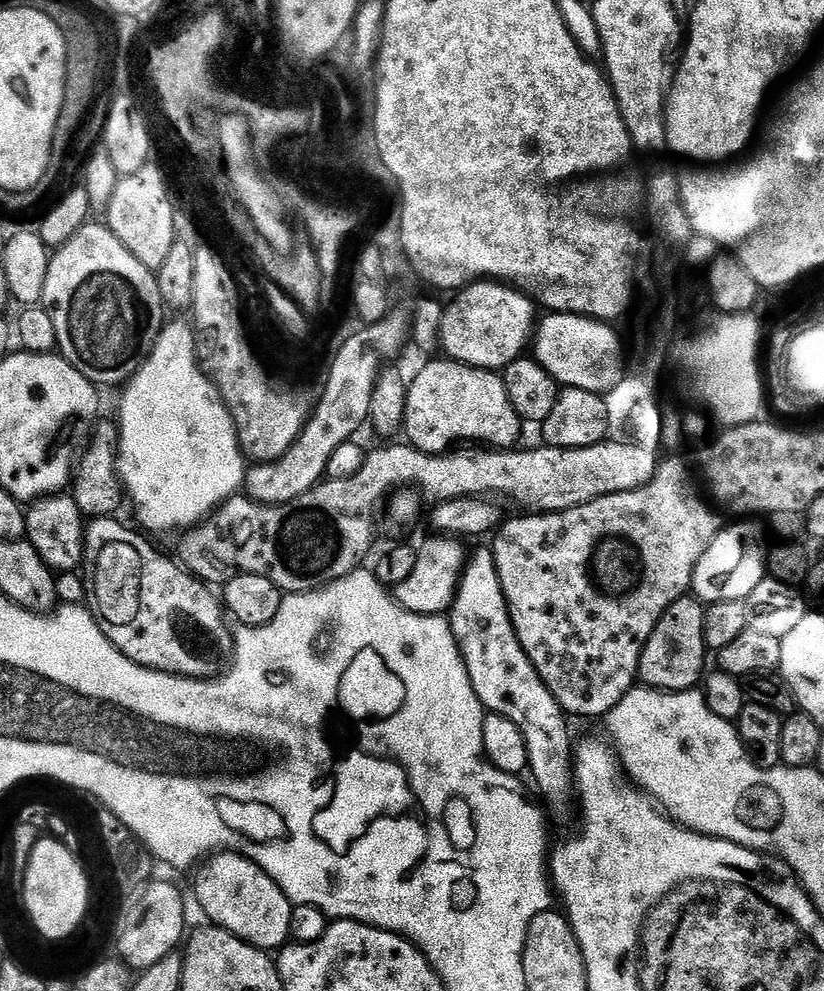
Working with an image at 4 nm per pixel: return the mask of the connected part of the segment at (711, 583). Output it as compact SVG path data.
M748 518L729 523L714 538L714 542L710 542L706 554L702 554L698 566L692 571L690 592L701 604L720 606L716 604L747 601L754 586L766 578L770 544L764 541L764 532L756 524L759 523Z

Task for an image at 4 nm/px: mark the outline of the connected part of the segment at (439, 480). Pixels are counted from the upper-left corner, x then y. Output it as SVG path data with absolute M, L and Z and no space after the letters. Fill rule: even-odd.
M605 438L600 444L594 446L586 446L585 448L553 448L551 446L539 446L540 448L532 448L529 452L520 452L521 450L480 450L484 452L456 452L460 450L449 450L443 454L429 454L427 452L420 452L418 449L409 446L407 443L392 444L396 442L388 442L385 448L376 448L364 460L364 465L357 470L353 476L344 476L341 480L325 479L323 482L316 484L306 494L302 494L302 498L294 498L294 502L286 502L285 504L259 504L253 500L248 499L247 495L237 494L224 504L221 504L216 509L214 515L203 521L195 528L187 529L183 533L184 536L180 540L180 556L178 560L187 571L191 572L197 578L203 578L205 581L213 582L212 580L223 581L229 576L239 576L240 574L258 574L259 576L268 576L270 582L274 582L274 586L278 586L281 592L291 594L294 592L318 592L328 584L332 584L338 578L342 578L346 574L350 574L355 568L361 567L365 563L364 560L368 556L368 551L372 548L372 543L376 540L376 519L382 516L390 497L397 489L407 489L411 486L418 490L419 494L425 501L441 502L454 499L462 499L464 497L481 497L481 498L497 498L501 496L504 500L509 500L512 504L517 504L520 510L527 510L532 514L547 514L549 512L565 512L571 508L577 508L583 504L594 502L598 498L606 498L610 494L618 494L619 492L629 492L630 490L638 490L643 484L648 484L652 481L652 475L656 472L656 465L658 463L658 456L651 448L643 448L635 442L628 442L628 444L619 444L619 439Z

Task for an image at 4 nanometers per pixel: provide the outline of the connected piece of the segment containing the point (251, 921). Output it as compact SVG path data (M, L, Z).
M221 850L207 857L196 874L196 896L200 899L205 914L212 919L209 921L215 927L224 928L230 934L242 938L246 943L265 950L279 950L289 943L292 935L294 905L288 899L288 895L274 882L274 878L267 876L254 861L239 852Z

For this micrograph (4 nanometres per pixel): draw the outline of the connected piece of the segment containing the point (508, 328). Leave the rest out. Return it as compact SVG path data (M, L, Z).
M473 282L459 289L453 296L456 297L452 301L447 301L440 323L439 347L442 352L444 348L443 355L447 359L469 364L471 368L503 370L525 355L538 323L538 308L533 297L504 282Z

